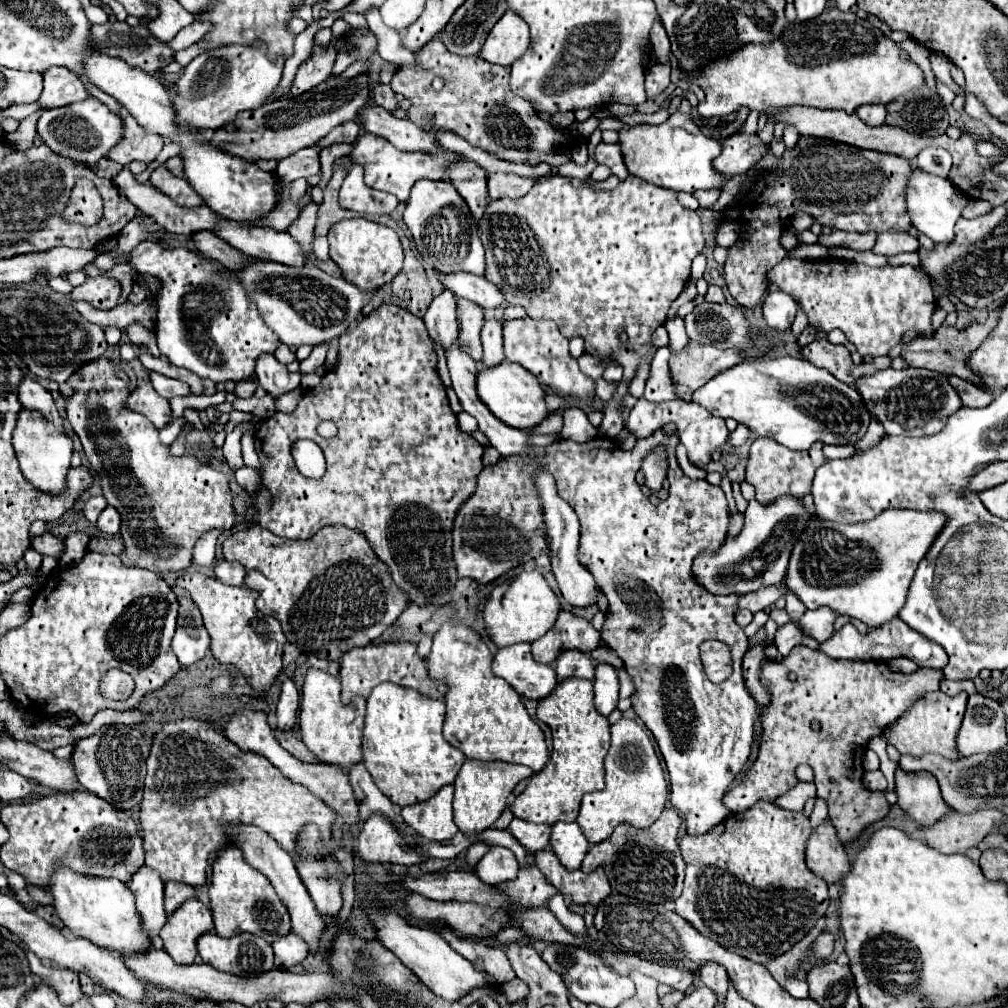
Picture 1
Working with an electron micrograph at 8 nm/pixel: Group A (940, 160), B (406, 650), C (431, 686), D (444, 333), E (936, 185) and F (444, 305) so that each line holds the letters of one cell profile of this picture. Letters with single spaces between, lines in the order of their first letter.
A
B C
D F
E

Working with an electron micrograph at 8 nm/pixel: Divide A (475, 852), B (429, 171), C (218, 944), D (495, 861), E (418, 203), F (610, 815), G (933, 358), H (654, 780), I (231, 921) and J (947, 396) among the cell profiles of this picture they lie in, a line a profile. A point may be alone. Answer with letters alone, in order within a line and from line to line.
A
B
C
D
E
F H
G
I
J

